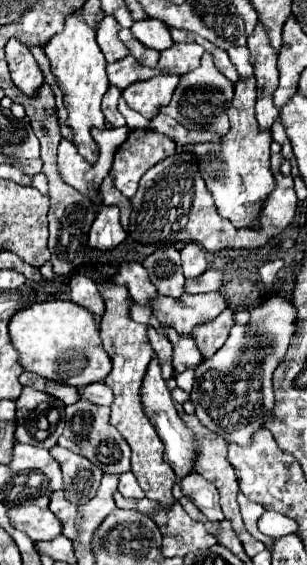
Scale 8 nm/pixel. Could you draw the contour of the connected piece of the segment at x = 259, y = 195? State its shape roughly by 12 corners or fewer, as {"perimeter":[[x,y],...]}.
{"perimeter":[[256,81],[234,85],[230,131],[188,145],[214,205],[258,229],[274,189]]}

